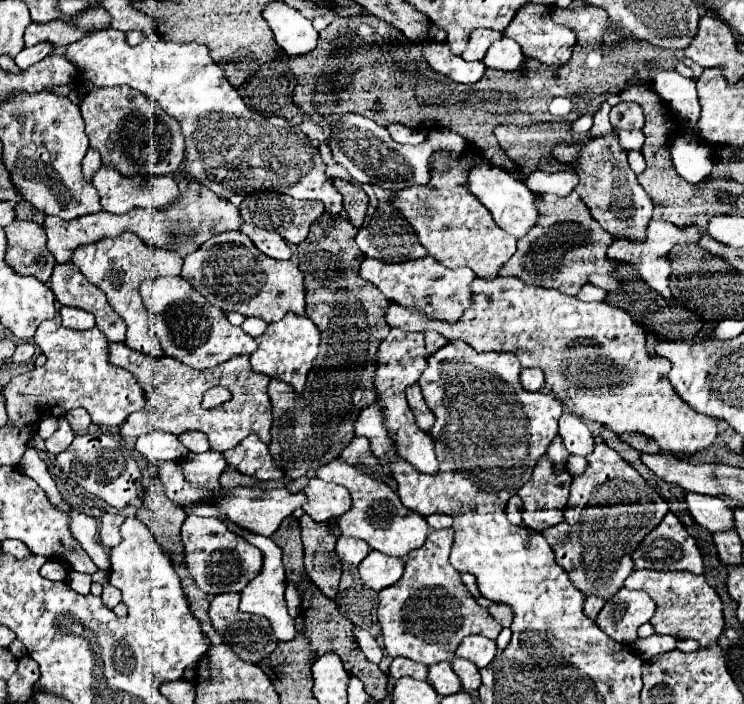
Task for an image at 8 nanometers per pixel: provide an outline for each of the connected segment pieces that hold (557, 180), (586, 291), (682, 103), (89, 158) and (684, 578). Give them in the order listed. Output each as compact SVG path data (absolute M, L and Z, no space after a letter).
M536 169L536 171L526 175L524 183L536 195L540 195L540 193L554 193L558 197L566 197L572 191L572 187L578 185L578 175L570 173L570 171L548 173L548 171Z
M586 283L576 297L582 299L582 301L604 301L606 295L608 295L608 293L606 293L604 289L600 289L600 287L592 285L592 283Z
M652 71L652 85L650 85L668 105L670 109L682 119L696 125L700 115L700 105L696 97L696 83L692 79L682 77L678 71Z
M90 149L82 161L82 173L84 173L84 179L88 183L92 183L92 177L96 175L96 171L102 167L102 161L100 161L100 153Z
M636 569L626 579L624 587L626 589L642 589L654 599L658 609L656 609L654 617L650 619L650 623L656 633L666 633L676 639L696 639L700 643L700 647L708 647L708 643L718 641L718 637L724 629L722 601L702 575L694 575L688 571Z

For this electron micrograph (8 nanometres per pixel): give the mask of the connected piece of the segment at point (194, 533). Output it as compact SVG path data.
M186 517L182 525L182 543L186 551L188 573L194 577L198 589L210 595L236 591L240 593L260 573L262 555L246 539L232 533L220 519L214 517Z

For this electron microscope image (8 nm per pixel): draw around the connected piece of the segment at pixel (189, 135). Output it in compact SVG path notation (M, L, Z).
M104 29L66 45L64 57L68 57L78 67L80 93L86 95L96 87L128 85L142 91L170 117L174 117L180 123L186 141L186 173L198 183L206 185L218 197L228 199L232 195L250 195L252 191L280 191L296 199L318 199L328 209L332 209L332 215L340 213L342 197L332 187L332 181L324 175L324 163L318 149L308 141L300 127L288 125L284 117L266 117L256 109L250 109L238 91L228 83L228 79L224 79L222 69L210 59L208 47L198 43L166 43L158 35L148 35L138 47L130 47L122 31Z

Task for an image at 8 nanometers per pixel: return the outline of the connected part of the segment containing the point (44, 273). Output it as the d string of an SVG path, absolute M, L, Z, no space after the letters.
M14 221L6 227L6 237L6 263L10 263L12 269L20 275L32 275L46 283L56 261L46 249L44 229L32 221Z

